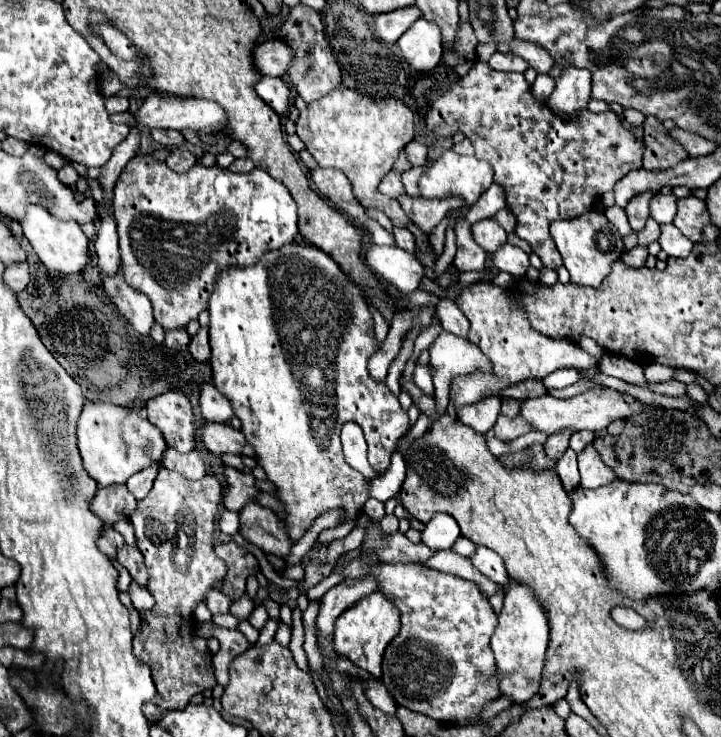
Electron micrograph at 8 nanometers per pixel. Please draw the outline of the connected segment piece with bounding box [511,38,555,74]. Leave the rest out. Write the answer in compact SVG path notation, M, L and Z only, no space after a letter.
M517 38L511 40L511 46L513 46L511 52L519 54L521 58L525 58L531 64L531 68L535 68L537 74L549 74L551 72L551 68L553 68L555 62L551 60L551 56L541 46L537 46L533 42L517 40Z

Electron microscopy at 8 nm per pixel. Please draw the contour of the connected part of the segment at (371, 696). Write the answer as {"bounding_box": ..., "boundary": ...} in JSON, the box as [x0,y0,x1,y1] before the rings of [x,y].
{"bounding_box":[361,680,397,716],"boundary":[[[361,680],[361,682],[363,682],[363,688],[365,688],[367,700],[369,700],[377,710],[381,710],[383,714],[395,716],[397,704],[395,704],[395,700],[389,696],[387,688],[383,686],[383,682],[381,682],[381,680]]]}

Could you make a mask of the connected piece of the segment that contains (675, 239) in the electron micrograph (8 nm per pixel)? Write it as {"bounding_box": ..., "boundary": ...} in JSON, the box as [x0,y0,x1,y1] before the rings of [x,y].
{"bounding_box":[659,224,693,258],"boundary":[[[673,224],[661,226],[659,244],[667,252],[667,256],[677,256],[677,258],[687,258],[693,248],[693,242],[689,238],[685,238],[679,230],[675,230]]]}

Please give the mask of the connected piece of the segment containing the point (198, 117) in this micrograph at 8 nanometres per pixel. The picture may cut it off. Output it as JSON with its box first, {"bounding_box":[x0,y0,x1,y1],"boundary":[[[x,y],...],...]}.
{"bounding_box":[133,92,227,134],"boundary":[[[151,92],[133,116],[135,116],[137,124],[147,126],[147,128],[173,128],[173,130],[191,128],[191,130],[203,132],[203,134],[219,132],[227,124],[227,116],[225,116],[223,108],[215,102],[201,100],[201,98],[173,98],[173,96],[157,94],[157,92]]]}

